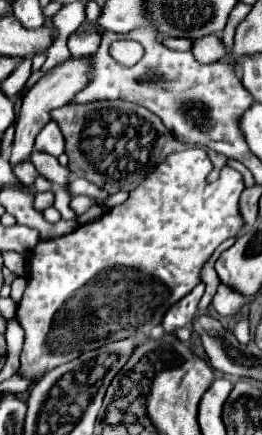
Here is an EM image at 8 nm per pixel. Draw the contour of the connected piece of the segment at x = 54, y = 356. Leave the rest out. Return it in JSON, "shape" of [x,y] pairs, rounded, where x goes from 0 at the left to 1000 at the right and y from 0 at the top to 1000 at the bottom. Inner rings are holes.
{"shape":[[[725,340],[725,345],[702,345],[702,349],[672,349],[672,354],[649,354],[573,405],[550,409],[550,418],[534,428],[519,428],[496,446],[489,446],[489,460],[466,464],[458,474],[427,478],[412,492],[382,497],[366,510],[344,510],[344,515],[313,515],[298,524],[282,524],[267,538],[244,538],[229,547],[206,547],[206,552],[153,552],[137,561],[137,570],[122,575],[122,584],[107,589],[107,607],[115,607],[115,621],[107,621],[107,662],[84,680],[84,690],[69,694],[69,745],[92,754],[99,772],[92,772],[92,805],[84,805],[84,818],[76,818],[76,846],[69,846],[69,860],[76,864],[99,864],[115,874],[137,874],[153,869],[160,860],[176,860],[183,851],[229,841],[229,837],[252,837],[282,823],[298,823],[313,809],[336,809],[336,805],[366,805],[412,786],[435,786],[435,782],[466,782],[466,777],[496,777],[496,772],[565,772],[573,759],[588,749],[603,749],[618,740],[618,726],[634,722],[634,713],[679,694],[687,685],[702,685],[748,653],[763,653],[763,621],[771,611],[786,607],[786,598],[817,584],[817,575],[878,543],[901,543],[916,533],[916,520],[924,520],[924,501],[916,501],[916,474],[908,474],[908,460],[916,460],[916,446],[924,437],[939,432],[931,428],[931,414],[924,414],[924,400],[855,382],[840,391],[840,409],[824,418],[786,418],[786,405],[802,400],[809,391],[809,372],[802,363],[786,359],[779,345],[763,340]]]}

